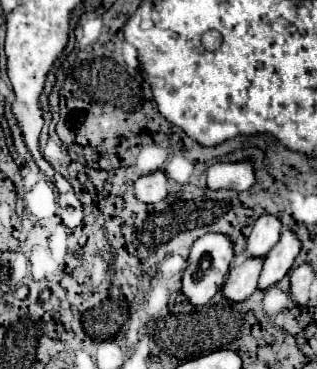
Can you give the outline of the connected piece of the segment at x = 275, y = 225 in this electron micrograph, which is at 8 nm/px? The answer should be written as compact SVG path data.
M263 215L255 221L251 235L247 237L245 255L247 257L265 257L281 235L281 221L273 215Z

